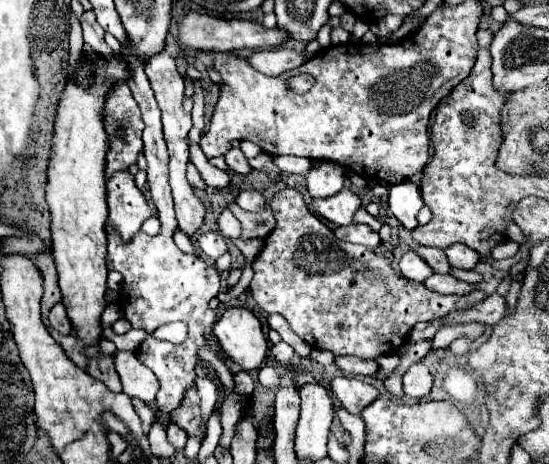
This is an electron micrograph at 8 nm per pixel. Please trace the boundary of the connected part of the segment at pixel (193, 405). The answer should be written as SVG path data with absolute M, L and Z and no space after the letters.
M192 385L186 393L184 393L184 401L178 409L174 409L170 413L170 421L176 423L178 427L182 427L188 437L206 437L206 421L202 419L202 411L200 411L200 397L198 397L198 389L196 385Z

